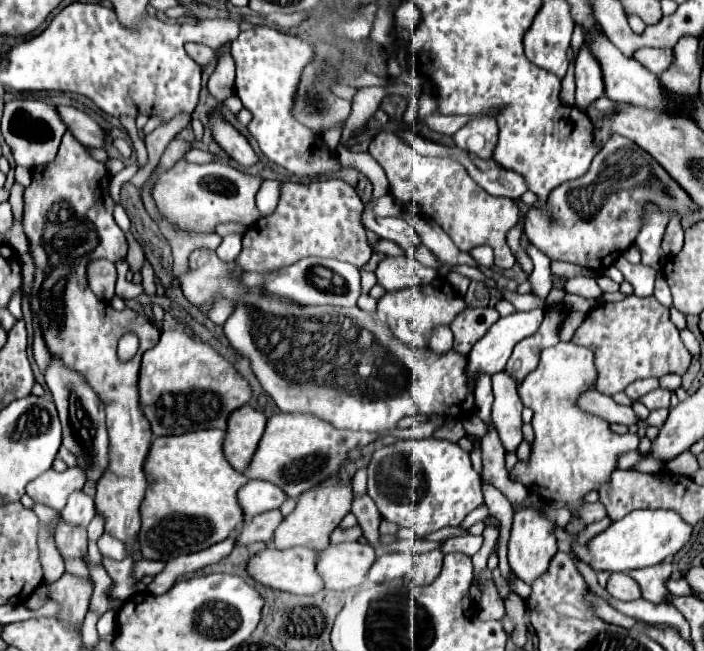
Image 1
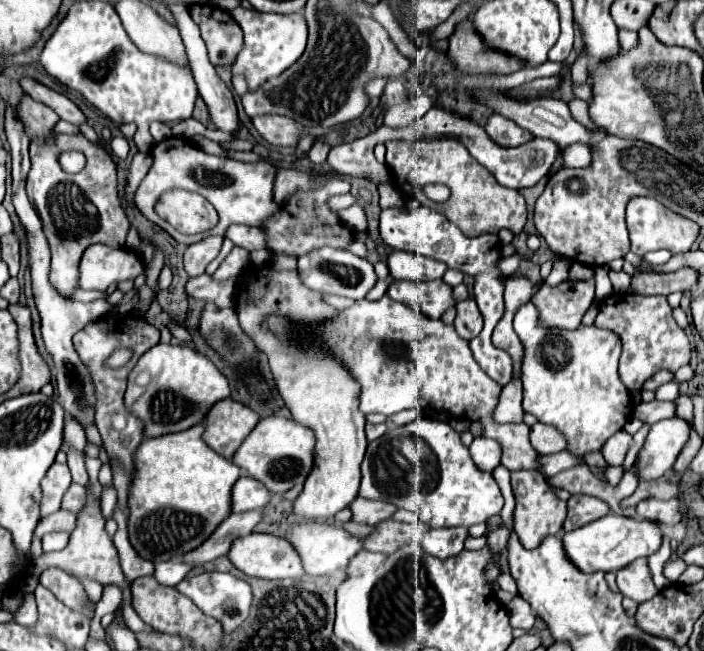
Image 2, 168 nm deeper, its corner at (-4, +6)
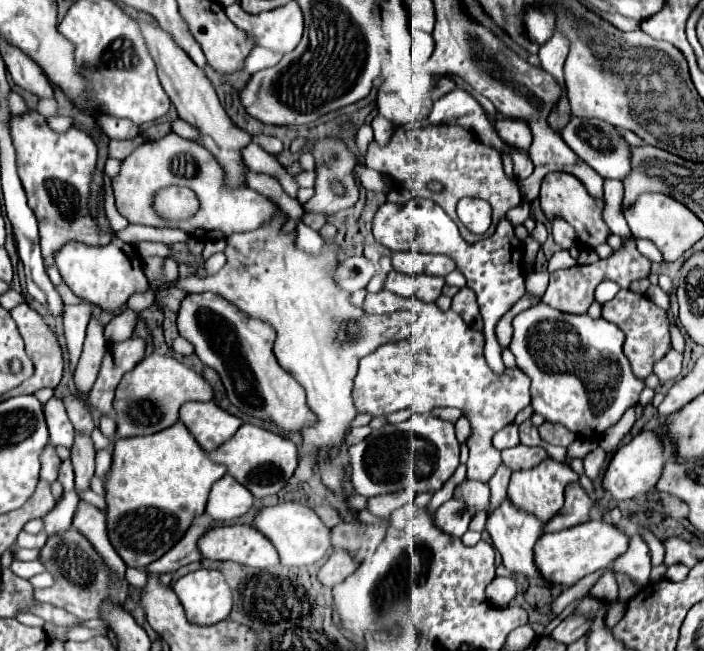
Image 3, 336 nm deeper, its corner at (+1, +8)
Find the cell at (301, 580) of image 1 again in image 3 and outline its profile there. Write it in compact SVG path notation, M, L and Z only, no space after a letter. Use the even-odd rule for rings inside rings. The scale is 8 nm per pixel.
M218 525L198 541L198 547L206 559L234 561L258 569L280 565L278 551L270 539L252 525Z

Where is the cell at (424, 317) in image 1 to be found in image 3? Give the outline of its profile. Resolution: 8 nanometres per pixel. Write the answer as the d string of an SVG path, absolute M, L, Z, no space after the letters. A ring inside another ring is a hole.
M390 271L386 279L386 289L400 297L418 297L424 303L434 303L444 287L442 277L430 275L406 275L398 271Z

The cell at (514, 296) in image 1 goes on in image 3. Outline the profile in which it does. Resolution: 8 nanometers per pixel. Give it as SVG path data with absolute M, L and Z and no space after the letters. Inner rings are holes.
M566 249L554 253L554 255L548 259L548 271L550 271L550 273L556 271L556 269L562 269L562 267L572 267L572 265L576 265L576 259L572 259Z

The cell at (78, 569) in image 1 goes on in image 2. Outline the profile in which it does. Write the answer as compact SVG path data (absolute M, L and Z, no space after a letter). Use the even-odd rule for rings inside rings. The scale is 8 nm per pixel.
M55 531L55 533L47 533L43 535L43 551L61 551L69 541L69 533L67 531Z

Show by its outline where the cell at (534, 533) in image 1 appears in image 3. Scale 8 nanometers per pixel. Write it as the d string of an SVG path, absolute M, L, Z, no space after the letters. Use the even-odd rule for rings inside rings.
M548 459L548 461L542 461L534 469L514 471L512 479L510 479L510 487L508 487L508 499L520 511L526 511L526 513L538 517L542 523L548 523L562 509L564 489L570 481L578 481L578 475L570 467L566 467L564 463Z

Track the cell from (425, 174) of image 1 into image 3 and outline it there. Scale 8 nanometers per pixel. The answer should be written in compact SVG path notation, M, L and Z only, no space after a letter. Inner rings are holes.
M420 121L420 123L410 123L410 125L400 125L396 129L396 133L392 135L392 139L386 143L386 145L380 145L376 141L372 141L368 145L368 151L366 151L366 167L378 171L378 173L384 173L388 177L394 177L400 185L404 185L414 197L428 197L432 199L434 203L438 203L446 213L448 217L452 217L454 221L458 221L456 217L456 203L458 199L462 197L480 197L484 201L488 201L492 205L492 227L490 231L496 227L496 223L506 215L508 209L516 207L522 199L520 191L518 191L518 185L516 181L510 181L506 175L504 175L504 169L502 169L502 157L498 155L498 151L482 145L478 139L474 139L474 135L470 131L464 131L462 127L458 125L430 125L426 121ZM428 181L440 181L444 185L444 191L442 193L430 193L426 189L426 183Z

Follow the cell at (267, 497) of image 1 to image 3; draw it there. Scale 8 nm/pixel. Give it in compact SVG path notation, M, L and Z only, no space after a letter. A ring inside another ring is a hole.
M226 473L220 481L214 483L208 497L206 513L214 521L222 523L242 517L252 507L252 503L254 503L254 495L250 495L246 487L242 487L232 475Z

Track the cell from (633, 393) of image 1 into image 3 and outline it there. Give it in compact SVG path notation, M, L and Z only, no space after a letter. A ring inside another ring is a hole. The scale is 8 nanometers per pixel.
M672 349L664 359L660 359L654 365L654 375L660 379L660 383L666 383L670 379L676 379L680 375L680 369L682 369L682 355Z

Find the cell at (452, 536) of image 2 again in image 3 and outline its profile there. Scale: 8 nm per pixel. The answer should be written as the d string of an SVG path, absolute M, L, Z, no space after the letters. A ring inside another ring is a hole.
M456 499L446 501L436 513L434 513L434 523L438 529L446 531L446 535L460 539L470 523L470 517L466 511L462 511L462 503Z

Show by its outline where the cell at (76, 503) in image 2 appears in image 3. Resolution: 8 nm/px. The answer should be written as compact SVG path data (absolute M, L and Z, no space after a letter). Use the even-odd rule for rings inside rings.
M70 459L62 461L60 475L58 475L58 481L62 483L64 491L72 491L72 489L74 489L74 471L72 471L72 463L70 463Z

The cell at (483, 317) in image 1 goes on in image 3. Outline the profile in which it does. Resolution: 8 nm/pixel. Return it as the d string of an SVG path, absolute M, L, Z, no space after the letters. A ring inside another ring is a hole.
M470 287L460 289L454 297L452 297L452 311L462 315L464 323L468 327L474 327L476 331L482 331L482 317L478 311L478 303L476 303L476 295Z

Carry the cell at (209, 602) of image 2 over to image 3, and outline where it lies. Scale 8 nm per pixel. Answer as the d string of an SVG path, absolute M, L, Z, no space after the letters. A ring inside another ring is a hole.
M198 569L176 583L180 583L180 601L191 623L212 625L228 619L232 591L220 571Z

